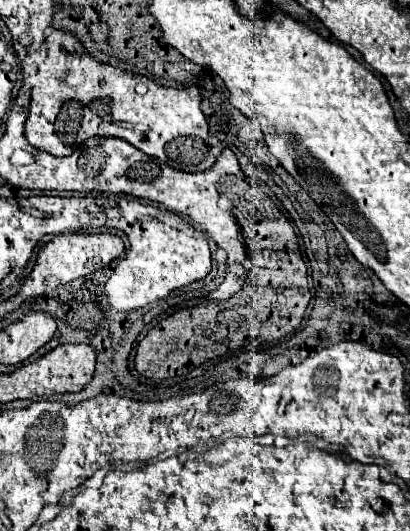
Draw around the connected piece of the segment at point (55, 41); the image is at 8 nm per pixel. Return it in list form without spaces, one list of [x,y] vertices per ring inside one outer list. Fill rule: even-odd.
[[[53,30],[47,34],[45,40],[47,58],[39,66],[39,82],[31,90],[31,108],[29,118],[25,122],[25,136],[31,146],[37,150],[49,152],[53,156],[69,156],[73,144],[85,142],[89,136],[117,136],[139,148],[141,152],[163,160],[165,164],[185,170],[185,172],[201,172],[207,170],[215,156],[209,154],[209,144],[205,140],[209,138],[209,126],[205,120],[205,114],[201,110],[201,92],[197,86],[187,88],[171,88],[171,86],[159,86],[151,78],[119,70],[117,66],[97,62],[81,44],[81,40],[67,30]],[[119,122],[125,122],[129,126],[121,128]]]

